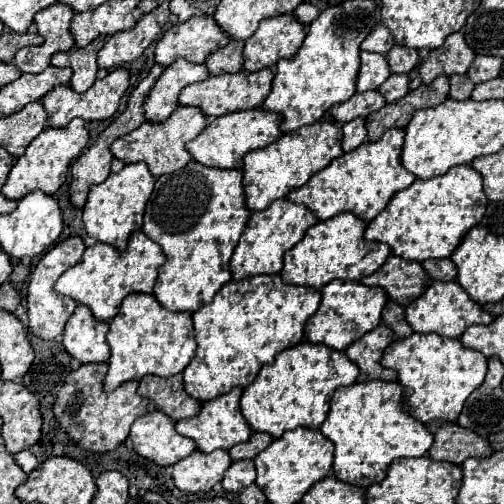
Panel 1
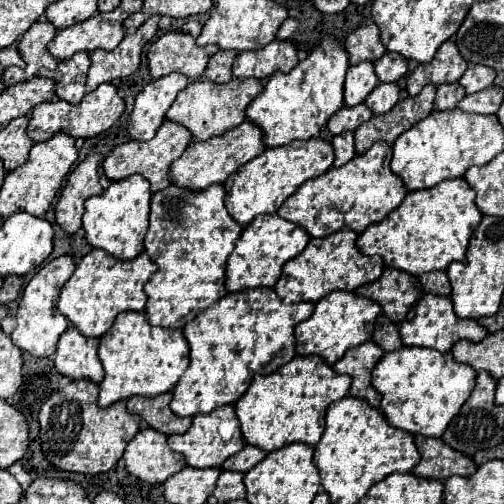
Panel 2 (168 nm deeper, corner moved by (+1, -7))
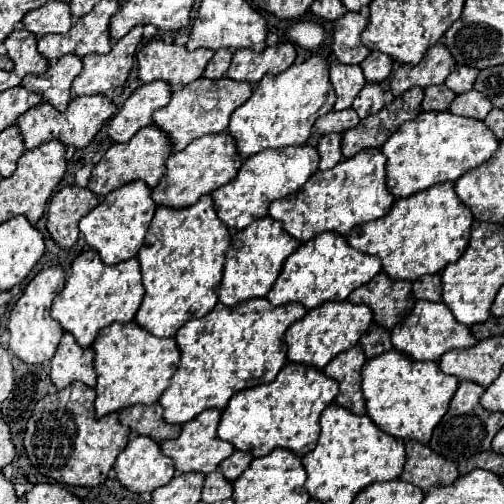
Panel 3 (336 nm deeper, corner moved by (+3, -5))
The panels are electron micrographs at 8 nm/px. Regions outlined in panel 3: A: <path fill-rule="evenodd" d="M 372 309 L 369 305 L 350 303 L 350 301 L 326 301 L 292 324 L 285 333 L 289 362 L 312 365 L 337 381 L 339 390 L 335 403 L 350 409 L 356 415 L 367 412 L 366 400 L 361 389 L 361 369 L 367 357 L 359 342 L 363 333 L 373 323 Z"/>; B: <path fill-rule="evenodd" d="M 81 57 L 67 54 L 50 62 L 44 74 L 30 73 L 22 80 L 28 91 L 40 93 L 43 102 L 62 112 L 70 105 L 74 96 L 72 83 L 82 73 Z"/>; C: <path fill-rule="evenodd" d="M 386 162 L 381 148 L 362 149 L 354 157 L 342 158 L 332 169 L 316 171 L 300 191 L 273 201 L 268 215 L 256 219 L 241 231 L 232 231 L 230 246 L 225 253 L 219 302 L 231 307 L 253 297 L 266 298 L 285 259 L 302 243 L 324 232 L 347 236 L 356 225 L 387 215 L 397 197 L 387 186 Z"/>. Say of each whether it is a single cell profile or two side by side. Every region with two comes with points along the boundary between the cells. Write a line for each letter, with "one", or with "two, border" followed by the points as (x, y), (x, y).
A: two, border (358, 344), (337, 354), (323, 370)
B: one
C: two, border (268, 214), (278, 220), (283, 228), (300, 244)

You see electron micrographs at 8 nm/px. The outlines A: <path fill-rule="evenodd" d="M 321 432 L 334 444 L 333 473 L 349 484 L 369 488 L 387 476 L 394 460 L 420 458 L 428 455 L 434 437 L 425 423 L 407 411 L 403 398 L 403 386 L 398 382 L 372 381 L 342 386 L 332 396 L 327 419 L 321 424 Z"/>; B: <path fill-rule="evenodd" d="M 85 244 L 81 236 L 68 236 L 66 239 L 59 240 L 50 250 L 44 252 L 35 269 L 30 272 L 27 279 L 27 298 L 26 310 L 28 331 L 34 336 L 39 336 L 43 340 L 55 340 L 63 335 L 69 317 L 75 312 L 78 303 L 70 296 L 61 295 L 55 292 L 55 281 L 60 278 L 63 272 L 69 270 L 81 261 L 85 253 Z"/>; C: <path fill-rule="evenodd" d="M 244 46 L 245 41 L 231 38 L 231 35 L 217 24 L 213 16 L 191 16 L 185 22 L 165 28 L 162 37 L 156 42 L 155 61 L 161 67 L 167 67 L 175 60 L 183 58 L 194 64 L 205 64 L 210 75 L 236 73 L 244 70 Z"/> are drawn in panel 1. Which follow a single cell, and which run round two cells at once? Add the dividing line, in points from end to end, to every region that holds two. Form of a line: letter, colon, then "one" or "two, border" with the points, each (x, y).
A: one
B: one
C: two, border (233, 40), (215, 49), (206, 58), (205, 63)

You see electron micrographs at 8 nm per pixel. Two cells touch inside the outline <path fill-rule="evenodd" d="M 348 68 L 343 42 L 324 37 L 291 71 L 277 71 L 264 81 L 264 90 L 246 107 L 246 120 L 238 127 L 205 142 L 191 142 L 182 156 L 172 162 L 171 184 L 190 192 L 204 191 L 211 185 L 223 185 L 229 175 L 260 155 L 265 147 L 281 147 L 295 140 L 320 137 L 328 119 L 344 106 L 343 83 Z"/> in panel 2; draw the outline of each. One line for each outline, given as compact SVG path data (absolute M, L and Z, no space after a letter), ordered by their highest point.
M324 37L304 61L288 73L277 71L264 81L264 90L246 107L246 119L262 130L265 147L281 147L295 140L320 137L328 119L344 106L343 83L349 62L343 42Z
M246 119L223 135L207 139L205 142L191 142L182 156L172 162L169 169L170 182L190 192L204 191L215 184L223 185L229 175L233 175L242 165L260 155L264 148L262 130Z

